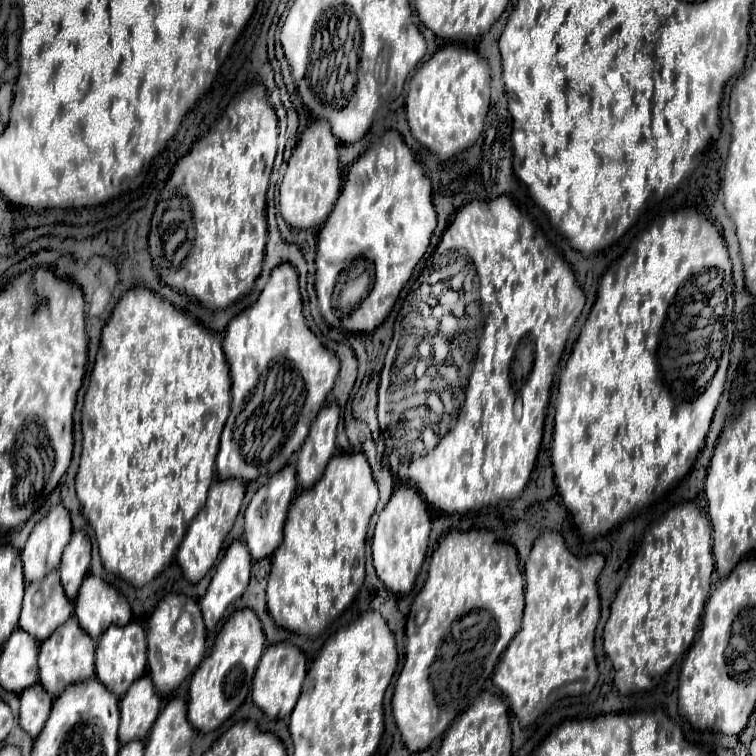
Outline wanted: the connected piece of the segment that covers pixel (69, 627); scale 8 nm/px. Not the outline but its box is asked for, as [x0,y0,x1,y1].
[38,617,96,697]

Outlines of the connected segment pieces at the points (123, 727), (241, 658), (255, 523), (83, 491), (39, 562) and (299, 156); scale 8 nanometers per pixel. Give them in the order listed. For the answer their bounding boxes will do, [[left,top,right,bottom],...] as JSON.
[[118,675,160,745],[188,609,266,733],[244,465,296,561],[76,287,230,587],[22,505,72,583],[280,121,342,229]]

